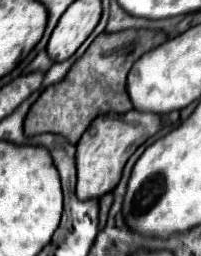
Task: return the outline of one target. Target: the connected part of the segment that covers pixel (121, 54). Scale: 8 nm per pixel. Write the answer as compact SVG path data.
M127 29L121 33L101 33L85 51L83 57L77 59L77 63L71 67L67 77L59 81L57 85L47 87L39 99L31 105L27 119L25 119L25 135L35 137L41 133L57 133L65 135L65 139L71 145L77 145L83 131L89 127L89 123L103 113L117 113L123 115L125 111L131 111L131 101L127 95L127 73L133 67L133 63L145 55L147 51L155 49L167 39L161 31L149 31L149 29Z

